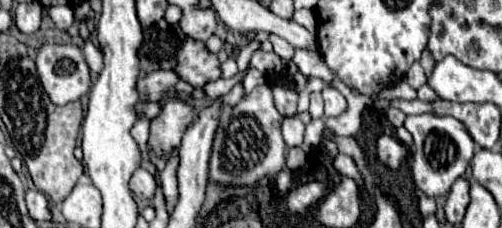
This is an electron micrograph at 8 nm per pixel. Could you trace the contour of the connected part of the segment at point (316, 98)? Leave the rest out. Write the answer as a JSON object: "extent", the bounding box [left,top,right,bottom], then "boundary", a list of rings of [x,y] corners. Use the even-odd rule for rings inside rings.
{"extent":[308,92,324,119],"boundary":[[[320,92],[311,94],[308,111],[313,119],[324,116],[324,101]]]}

